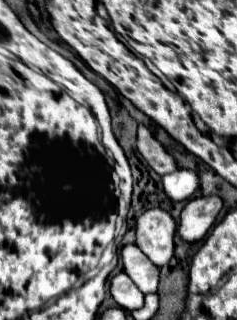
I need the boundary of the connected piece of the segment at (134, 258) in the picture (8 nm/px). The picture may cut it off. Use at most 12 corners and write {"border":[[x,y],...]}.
{"border":[[135,244],[123,246],[125,272],[143,294],[157,292],[159,268]]}

